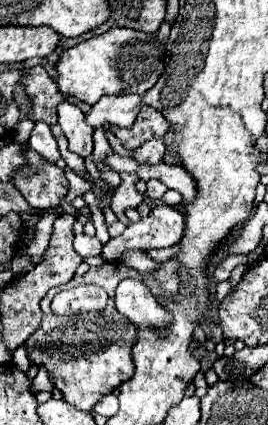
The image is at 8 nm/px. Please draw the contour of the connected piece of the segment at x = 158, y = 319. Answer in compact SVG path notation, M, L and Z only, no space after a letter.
M124 279L116 287L116 309L132 319L138 329L152 327L164 329L172 323L172 315L164 311L164 307L154 299L150 289L140 279Z

